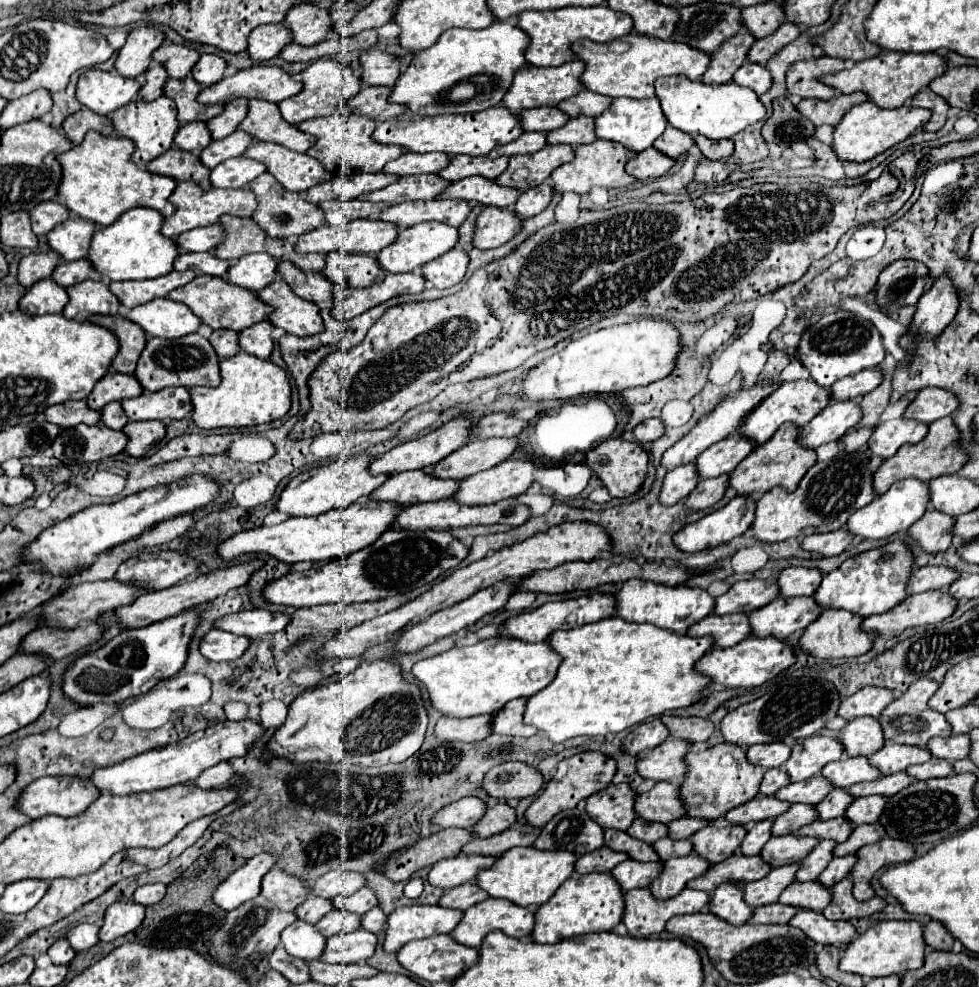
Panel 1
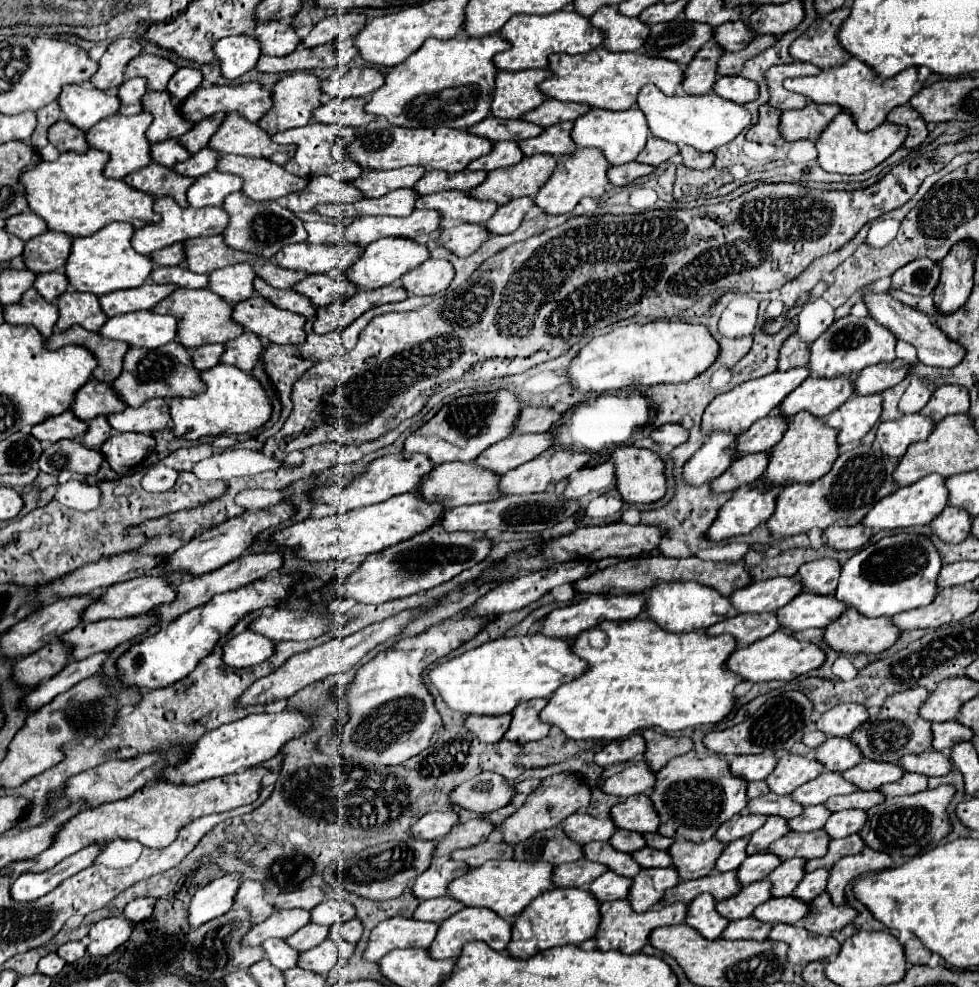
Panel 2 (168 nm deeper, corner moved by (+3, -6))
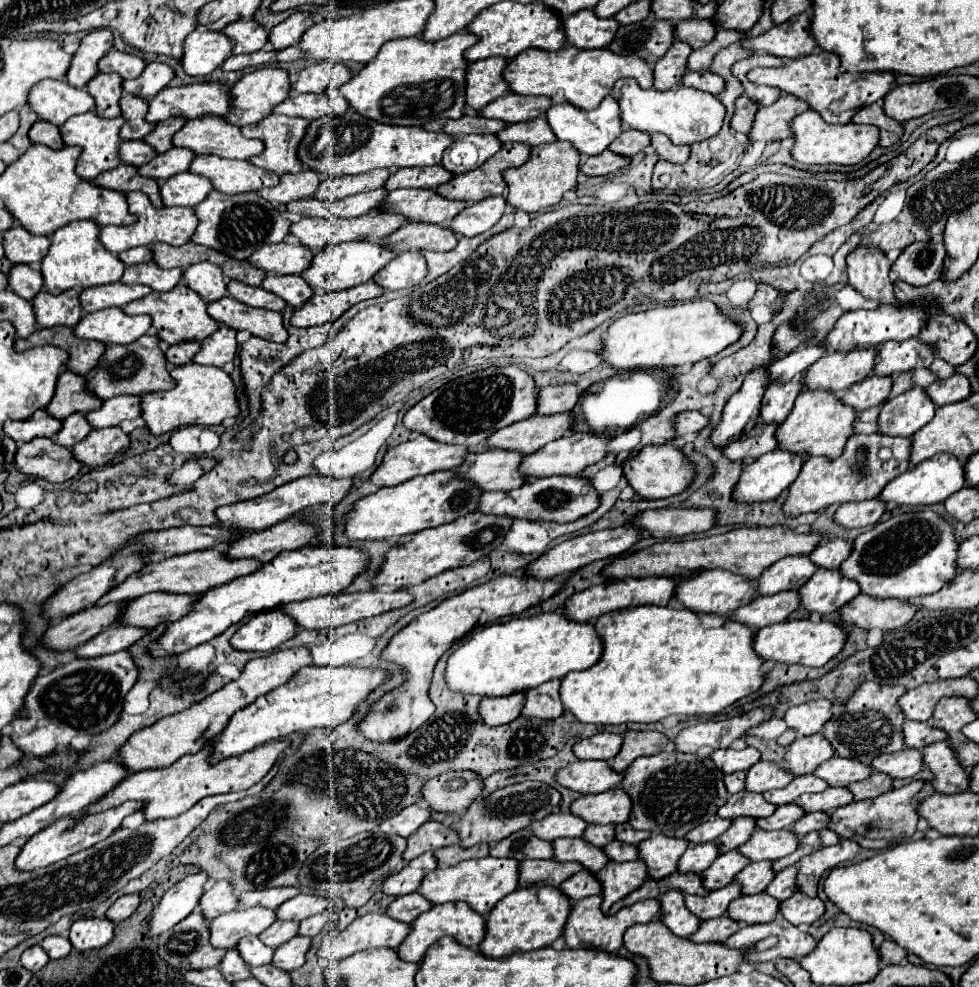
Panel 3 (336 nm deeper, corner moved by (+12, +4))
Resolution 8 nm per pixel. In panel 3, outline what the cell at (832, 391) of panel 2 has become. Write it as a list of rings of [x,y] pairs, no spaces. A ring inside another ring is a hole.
[[[852,350],[852,352],[828,352],[808,370],[804,384],[808,390],[830,390],[844,392],[848,386],[864,380],[872,374],[872,364],[876,362],[876,350]]]

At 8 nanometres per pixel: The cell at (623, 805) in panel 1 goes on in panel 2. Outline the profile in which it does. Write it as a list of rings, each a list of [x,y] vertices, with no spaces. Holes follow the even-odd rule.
[[[575,812],[571,814],[565,824],[563,824],[565,832],[579,844],[587,844],[593,840],[609,840],[609,836],[613,836],[613,832],[617,830],[613,818],[597,818],[591,816],[587,812]]]

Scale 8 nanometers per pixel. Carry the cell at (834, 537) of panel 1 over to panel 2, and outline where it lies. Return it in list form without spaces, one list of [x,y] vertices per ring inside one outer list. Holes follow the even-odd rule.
[[[863,524],[841,528],[841,526],[829,526],[825,532],[825,546],[831,550],[859,550],[869,538],[871,530]]]

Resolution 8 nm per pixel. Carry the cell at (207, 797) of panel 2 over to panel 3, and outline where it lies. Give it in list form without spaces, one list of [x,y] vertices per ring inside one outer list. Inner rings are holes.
[[[274,740],[266,742],[264,746],[256,746],[256,750],[250,750],[248,754],[240,754],[236,758],[226,758],[224,762],[216,762],[216,766],[208,766],[208,746],[202,748],[196,754],[188,754],[180,760],[176,760],[168,768],[156,768],[156,770],[142,770],[134,772],[128,778],[124,778],[110,794],[100,798],[96,804],[88,806],[88,812],[100,812],[114,806],[120,806],[126,800],[140,800],[146,802],[142,808],[146,820],[156,818],[172,818],[178,816],[194,806],[194,802],[212,796],[212,794],[224,794],[224,792],[240,792],[248,790],[256,782],[260,782],[270,768],[276,764],[278,756],[290,748],[290,740]]]

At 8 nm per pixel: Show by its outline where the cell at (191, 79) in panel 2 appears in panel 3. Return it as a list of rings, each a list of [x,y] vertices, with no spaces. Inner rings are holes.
[[[152,62],[144,68],[144,72],[140,74],[140,78],[134,80],[124,80],[122,82],[122,90],[126,94],[140,94],[140,98],[154,98],[170,80],[172,80],[174,72],[170,66],[166,64],[158,64]]]

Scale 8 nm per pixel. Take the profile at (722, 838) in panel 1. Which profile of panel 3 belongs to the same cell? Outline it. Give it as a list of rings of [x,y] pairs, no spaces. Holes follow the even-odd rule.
[[[660,834],[660,836],[650,836],[636,848],[638,848],[638,858],[648,866],[648,878],[660,880],[676,872],[676,864],[688,846],[690,844],[686,840],[668,838]]]

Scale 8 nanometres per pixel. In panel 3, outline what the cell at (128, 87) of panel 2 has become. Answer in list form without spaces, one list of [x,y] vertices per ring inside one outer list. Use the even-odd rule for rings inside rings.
[[[96,74],[86,84],[88,94],[92,94],[96,108],[94,114],[100,118],[114,118],[120,116],[120,94],[122,94],[122,78],[118,74]]]

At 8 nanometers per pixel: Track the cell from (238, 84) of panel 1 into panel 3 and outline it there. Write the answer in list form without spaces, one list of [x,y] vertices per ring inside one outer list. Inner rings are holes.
[[[200,82],[190,86],[176,86],[160,90],[148,102],[146,122],[156,124],[172,116],[186,120],[202,118],[208,114],[226,116],[230,108],[230,86],[220,82]]]

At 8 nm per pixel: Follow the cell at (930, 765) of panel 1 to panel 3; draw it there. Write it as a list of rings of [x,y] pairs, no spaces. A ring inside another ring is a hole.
[[[872,772],[866,780],[860,780],[860,782],[854,782],[852,786],[848,786],[848,790],[852,790],[852,796],[856,802],[856,800],[876,798],[876,796],[888,792],[890,786],[892,786],[892,778],[888,778],[888,774]]]

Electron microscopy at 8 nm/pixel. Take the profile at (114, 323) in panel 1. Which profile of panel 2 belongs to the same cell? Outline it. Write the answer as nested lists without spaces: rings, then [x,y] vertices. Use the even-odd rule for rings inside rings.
[[[77,326],[65,332],[53,334],[51,340],[47,340],[47,348],[61,348],[65,344],[81,344],[89,348],[99,362],[93,376],[107,384],[113,384],[113,380],[121,374],[123,356],[129,350],[127,344],[121,344],[117,340],[105,340],[99,332],[85,332],[85,328],[77,328]],[[109,376],[115,376],[115,378],[109,378]]]

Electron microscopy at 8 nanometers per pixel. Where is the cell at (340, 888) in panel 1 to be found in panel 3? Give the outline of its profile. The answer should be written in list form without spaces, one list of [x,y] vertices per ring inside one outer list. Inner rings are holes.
[[[266,888],[266,890],[252,890],[238,896],[242,908],[264,906],[264,908],[278,908],[284,900],[294,898],[300,890],[298,888]]]

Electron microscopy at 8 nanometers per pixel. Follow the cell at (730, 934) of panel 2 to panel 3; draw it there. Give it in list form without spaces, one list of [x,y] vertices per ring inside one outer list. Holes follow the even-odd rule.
[[[720,916],[720,918],[712,918],[712,920],[700,922],[698,930],[694,934],[690,934],[688,940],[696,942],[696,944],[704,944],[704,942],[726,942],[726,938],[732,936],[738,928],[740,928],[738,922],[734,922],[728,916]]]

